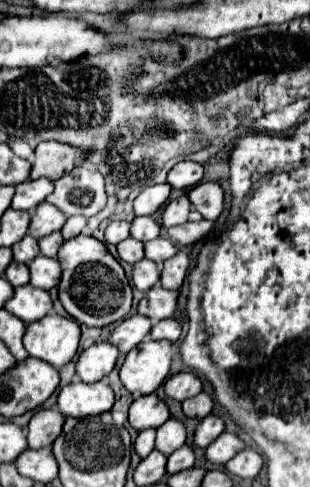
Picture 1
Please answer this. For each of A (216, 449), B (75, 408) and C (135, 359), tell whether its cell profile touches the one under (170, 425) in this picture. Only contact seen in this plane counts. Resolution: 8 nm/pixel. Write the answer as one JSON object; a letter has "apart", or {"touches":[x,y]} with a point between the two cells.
{"A":"apart","B":"apart","C":"apart"}

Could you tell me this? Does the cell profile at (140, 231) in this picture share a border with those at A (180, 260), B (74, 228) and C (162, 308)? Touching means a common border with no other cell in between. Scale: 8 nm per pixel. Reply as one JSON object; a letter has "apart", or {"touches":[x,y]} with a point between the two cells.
{"A":"apart","B":"apart","C":"apart"}

